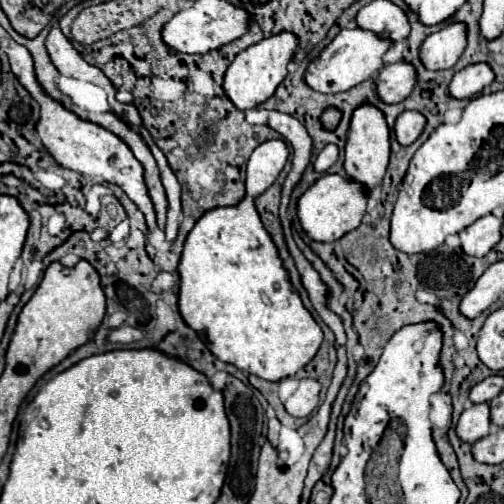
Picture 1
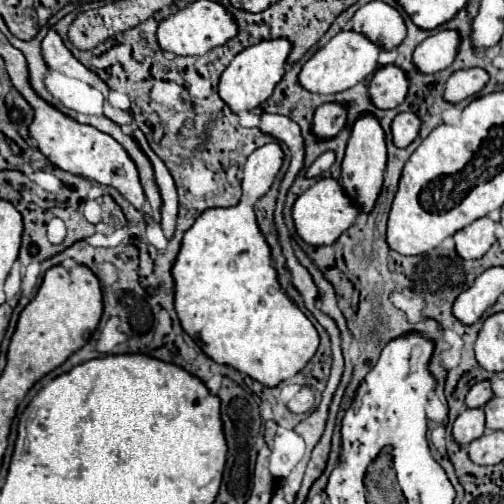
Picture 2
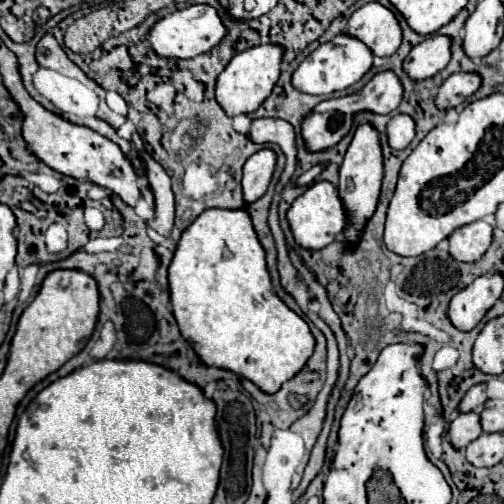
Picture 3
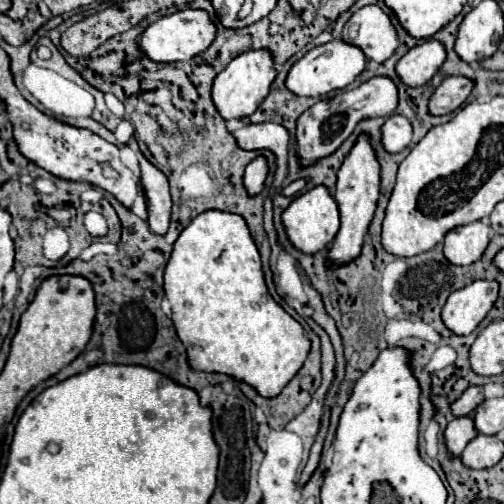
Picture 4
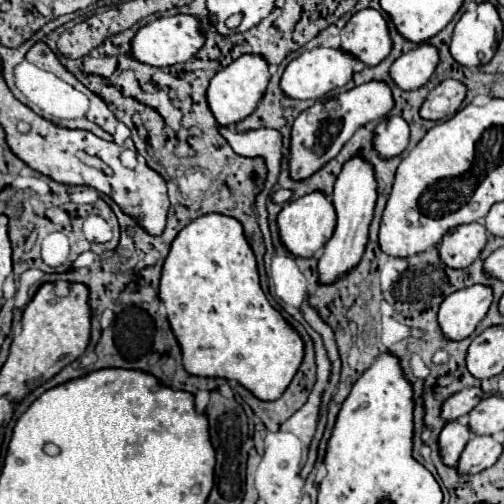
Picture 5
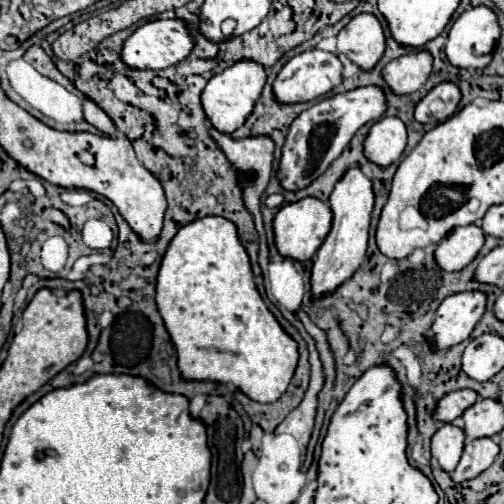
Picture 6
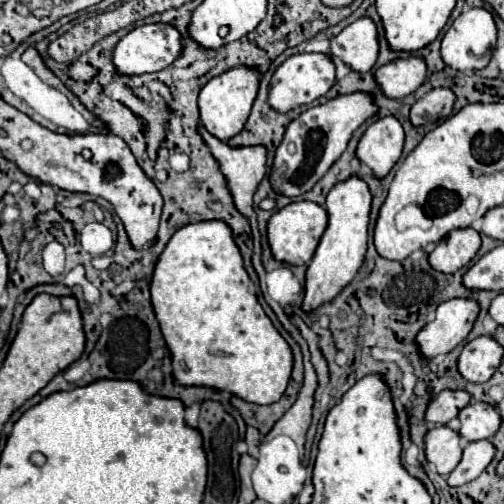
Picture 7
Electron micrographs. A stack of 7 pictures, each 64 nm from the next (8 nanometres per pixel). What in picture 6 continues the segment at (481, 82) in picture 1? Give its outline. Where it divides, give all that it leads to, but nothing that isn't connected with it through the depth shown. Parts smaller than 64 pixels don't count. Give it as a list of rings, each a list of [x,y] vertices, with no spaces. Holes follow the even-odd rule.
[[[442,82],[418,102],[414,110],[414,118],[422,124],[440,124],[456,112],[460,98],[462,92],[456,84]]]

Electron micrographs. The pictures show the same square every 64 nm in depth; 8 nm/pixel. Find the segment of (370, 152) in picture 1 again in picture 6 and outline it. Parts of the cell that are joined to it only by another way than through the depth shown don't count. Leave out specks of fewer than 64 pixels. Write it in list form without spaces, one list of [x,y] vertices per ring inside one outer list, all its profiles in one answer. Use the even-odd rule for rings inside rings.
[[[350,166],[346,174],[336,182],[330,194],[330,208],[334,214],[332,230],[320,246],[314,266],[312,266],[312,292],[314,298],[320,298],[326,292],[334,292],[344,280],[348,280],[356,268],[362,264],[366,246],[368,246],[368,226],[370,214],[374,208],[374,190],[372,180],[362,174],[360,166]]]

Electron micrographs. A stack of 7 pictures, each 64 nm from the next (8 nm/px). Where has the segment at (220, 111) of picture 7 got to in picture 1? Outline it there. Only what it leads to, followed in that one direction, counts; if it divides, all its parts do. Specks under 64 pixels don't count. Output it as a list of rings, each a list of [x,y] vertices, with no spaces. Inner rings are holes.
[[[280,32],[280,34],[272,34],[264,40],[260,40],[258,44],[252,44],[250,48],[242,50],[234,62],[228,66],[226,76],[224,76],[224,92],[228,94],[228,98],[234,102],[234,106],[238,110],[248,110],[254,108],[262,102],[266,102],[276,88],[282,84],[282,80],[286,78],[288,70],[288,62],[292,60],[292,56],[298,50],[298,38],[292,32]]]

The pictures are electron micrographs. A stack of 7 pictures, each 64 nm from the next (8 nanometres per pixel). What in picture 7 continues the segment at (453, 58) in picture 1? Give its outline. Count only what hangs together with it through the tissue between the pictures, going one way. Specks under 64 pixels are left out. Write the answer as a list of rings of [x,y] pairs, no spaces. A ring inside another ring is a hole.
[[[410,56],[384,64],[376,72],[376,82],[388,98],[404,98],[422,86],[428,66],[424,58]]]

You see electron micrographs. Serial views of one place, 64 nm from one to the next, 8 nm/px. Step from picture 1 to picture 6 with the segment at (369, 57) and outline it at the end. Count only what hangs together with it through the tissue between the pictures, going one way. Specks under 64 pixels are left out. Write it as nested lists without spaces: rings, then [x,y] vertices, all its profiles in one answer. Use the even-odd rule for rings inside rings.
[[[308,50],[294,58],[290,58],[284,68],[280,70],[278,78],[274,80],[274,94],[278,102],[310,102],[326,92],[330,92],[334,86],[342,82],[342,62],[336,54],[324,52],[324,50]]]

